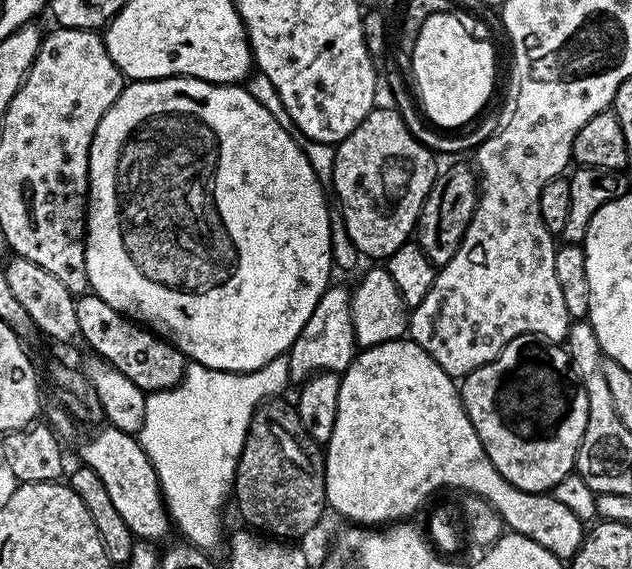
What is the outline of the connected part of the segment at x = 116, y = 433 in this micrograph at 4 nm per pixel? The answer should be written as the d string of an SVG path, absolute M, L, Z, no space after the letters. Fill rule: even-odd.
M113 426L99 427L95 436L90 436L82 444L81 463L100 474L100 482L108 489L108 494L116 505L116 511L124 517L124 522L142 542L154 542L172 528L170 513L162 499L162 487L156 470L142 449L142 441L137 435Z

